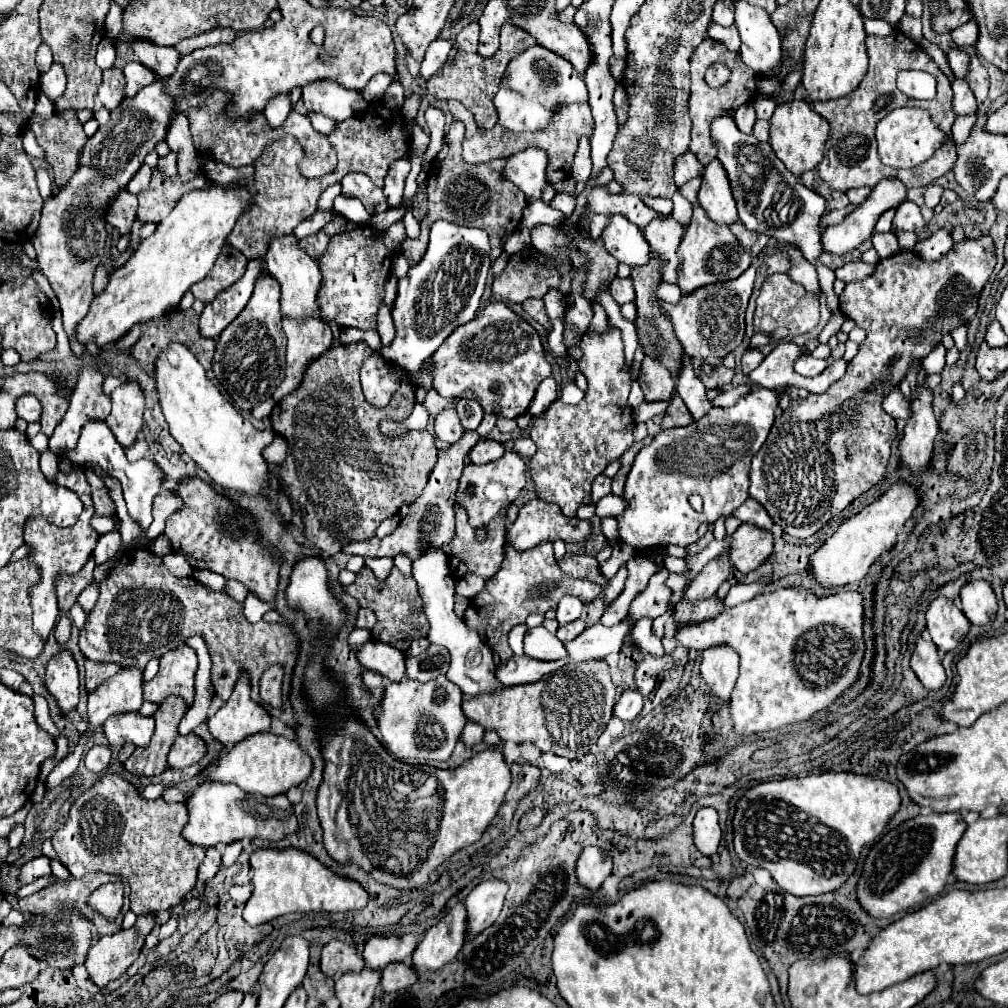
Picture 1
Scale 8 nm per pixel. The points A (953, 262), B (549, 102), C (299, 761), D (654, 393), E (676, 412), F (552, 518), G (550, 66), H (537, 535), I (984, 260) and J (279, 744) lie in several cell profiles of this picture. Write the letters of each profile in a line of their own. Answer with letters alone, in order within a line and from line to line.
A I
B G
C J
D
E
F H

